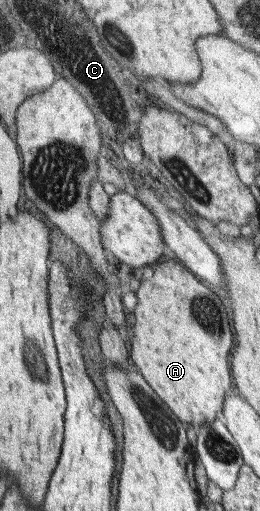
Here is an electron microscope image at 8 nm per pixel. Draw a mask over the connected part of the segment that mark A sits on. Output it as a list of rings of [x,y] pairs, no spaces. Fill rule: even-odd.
[[[170,260],[166,263],[156,265],[153,267],[154,273],[152,275],[144,275],[146,279],[142,281],[140,289],[138,289],[138,307],[134,309],[134,317],[136,317],[136,323],[134,323],[134,329],[132,329],[132,361],[134,365],[142,371],[142,375],[146,375],[146,379],[150,379],[150,387],[154,387],[154,391],[158,391],[158,397],[168,405],[170,411],[173,411],[174,415],[178,417],[184,424],[201,426],[208,421],[217,422],[221,418],[223,411],[224,399],[226,393],[232,388],[232,368],[230,368],[230,351],[232,351],[232,345],[234,345],[234,335],[230,331],[230,315],[226,317],[226,303],[222,303],[222,299],[218,299],[212,291],[204,286],[194,274],[188,269],[184,268],[181,263],[176,263],[174,260]]]

